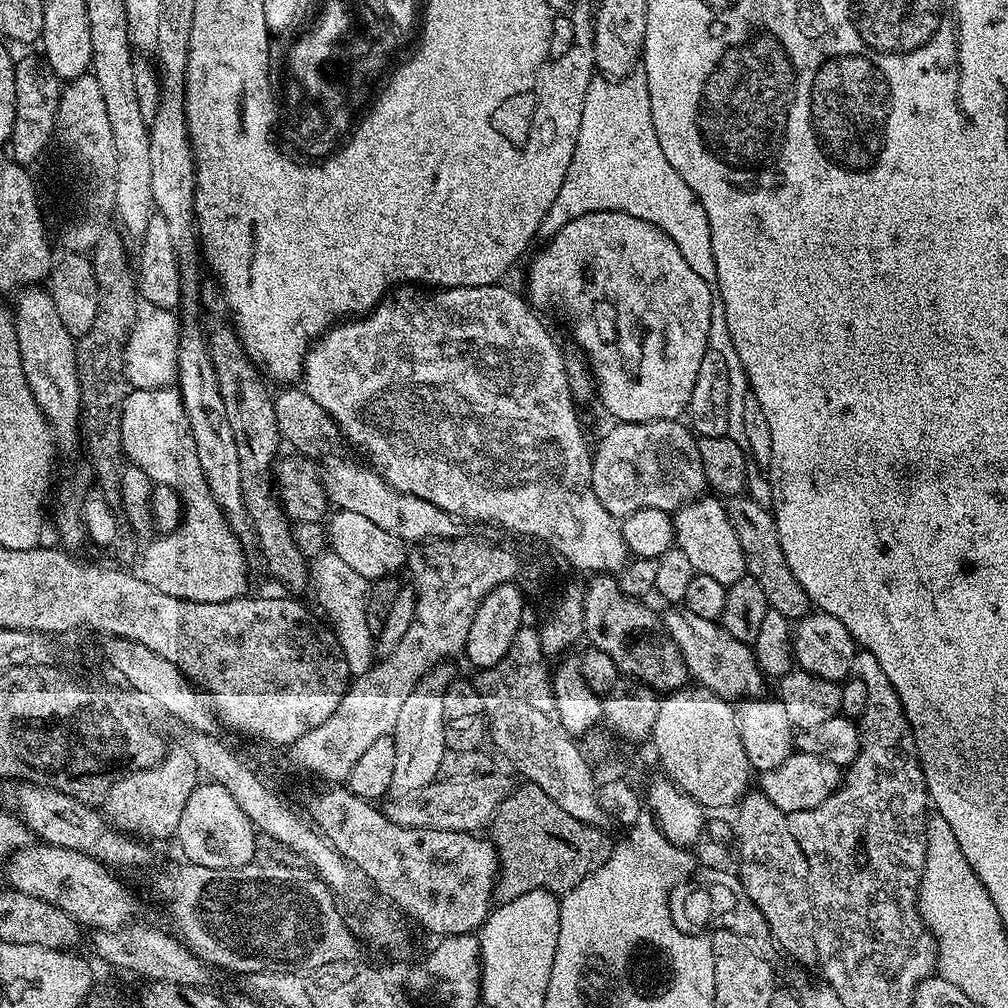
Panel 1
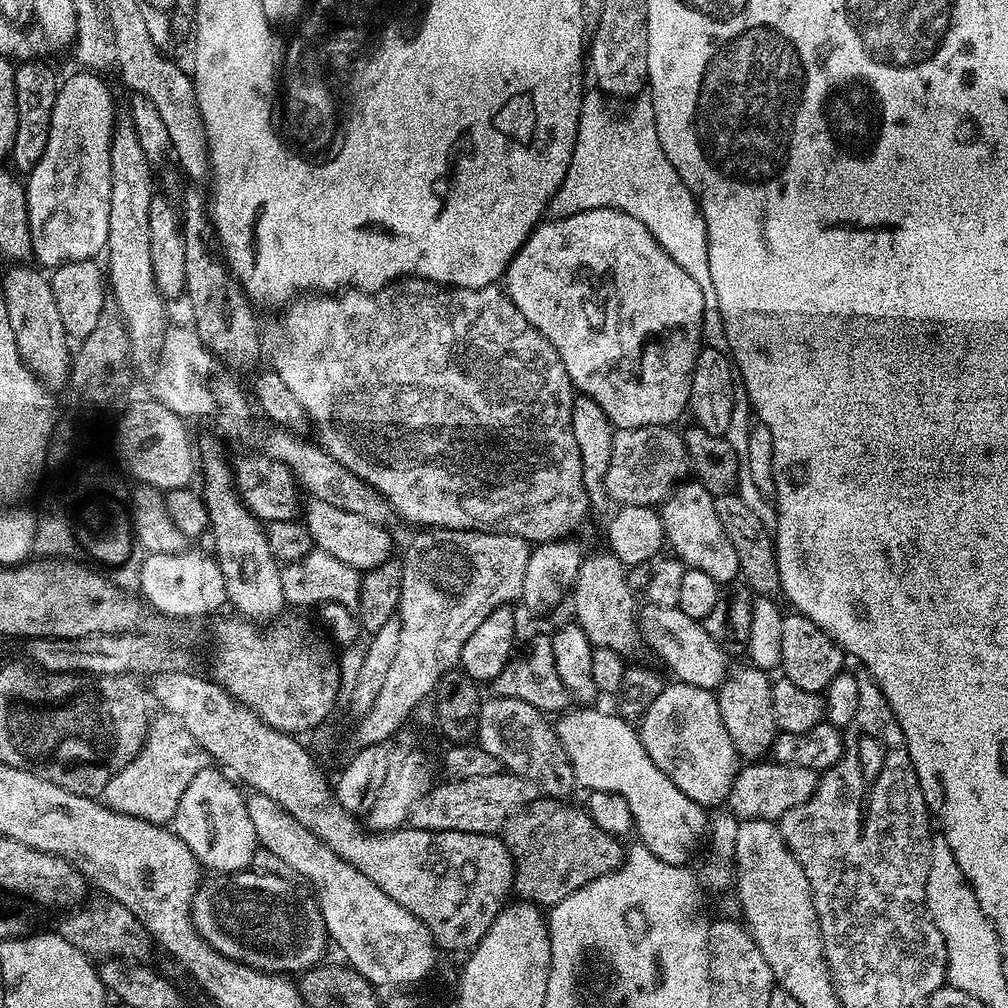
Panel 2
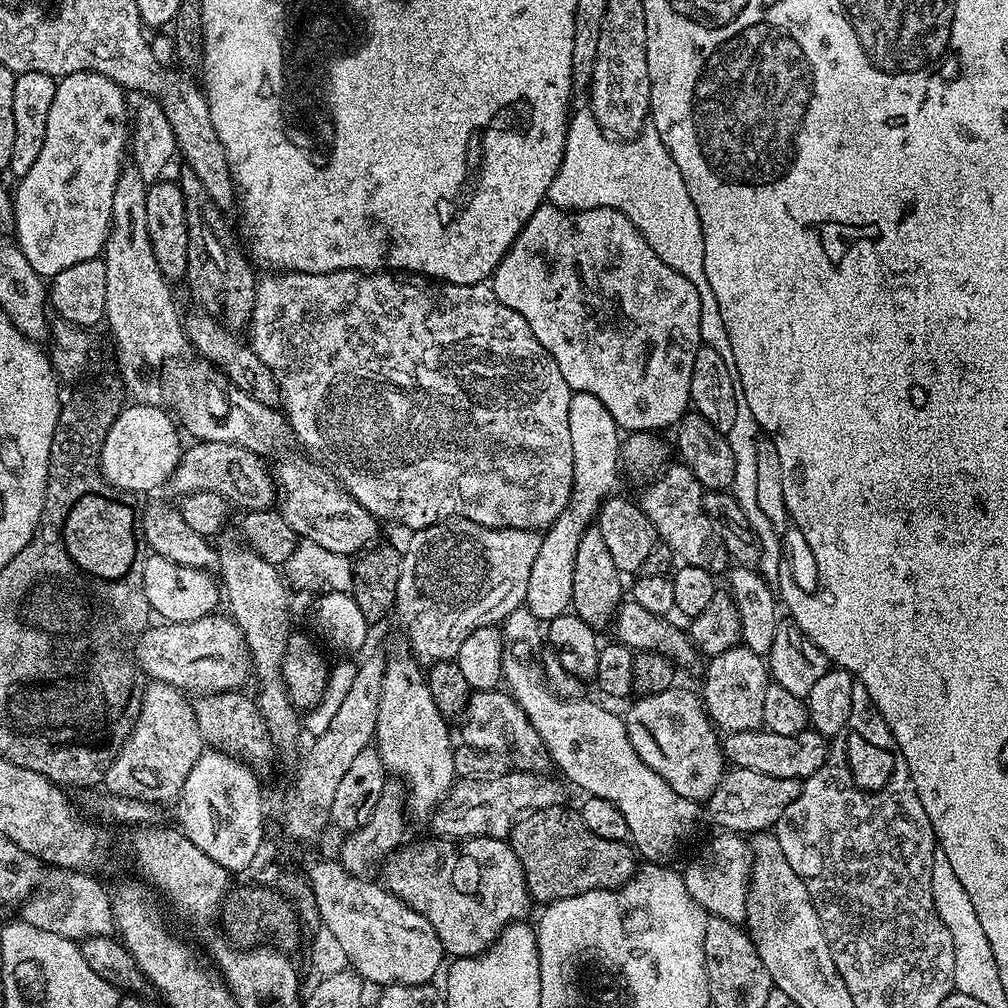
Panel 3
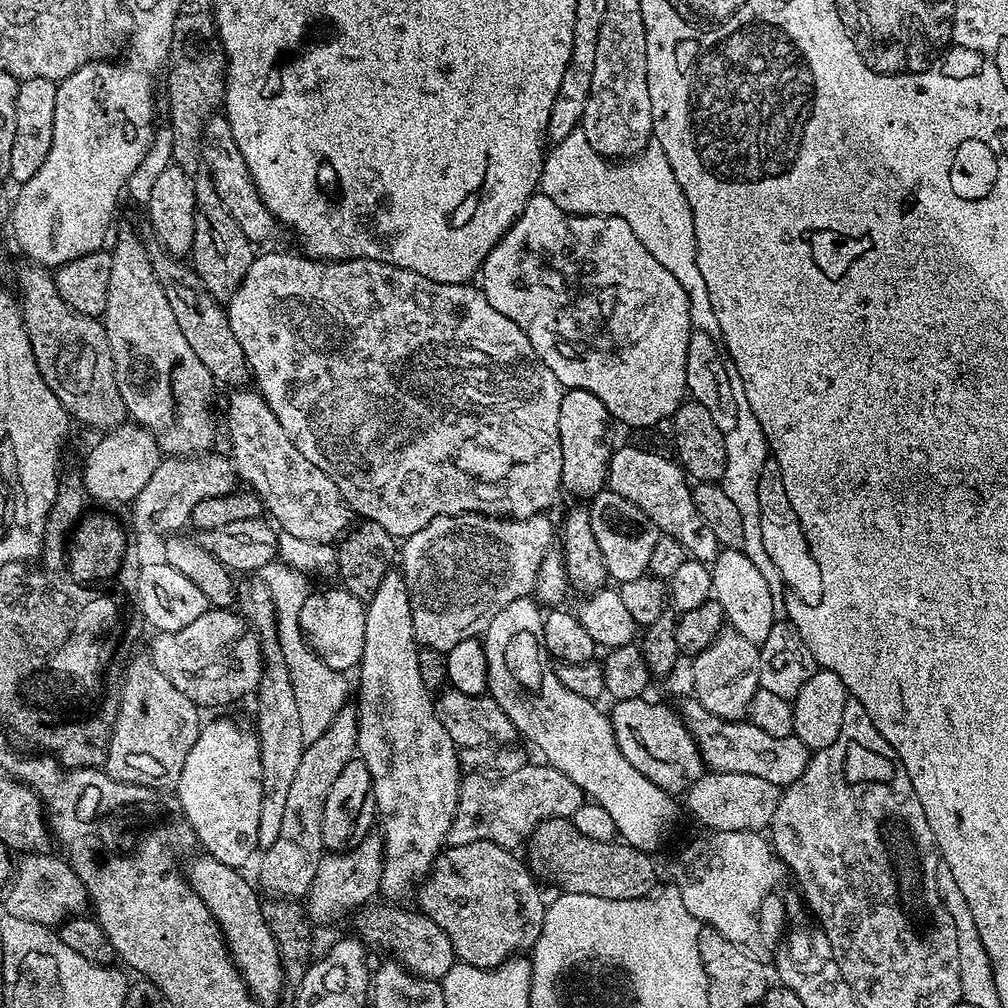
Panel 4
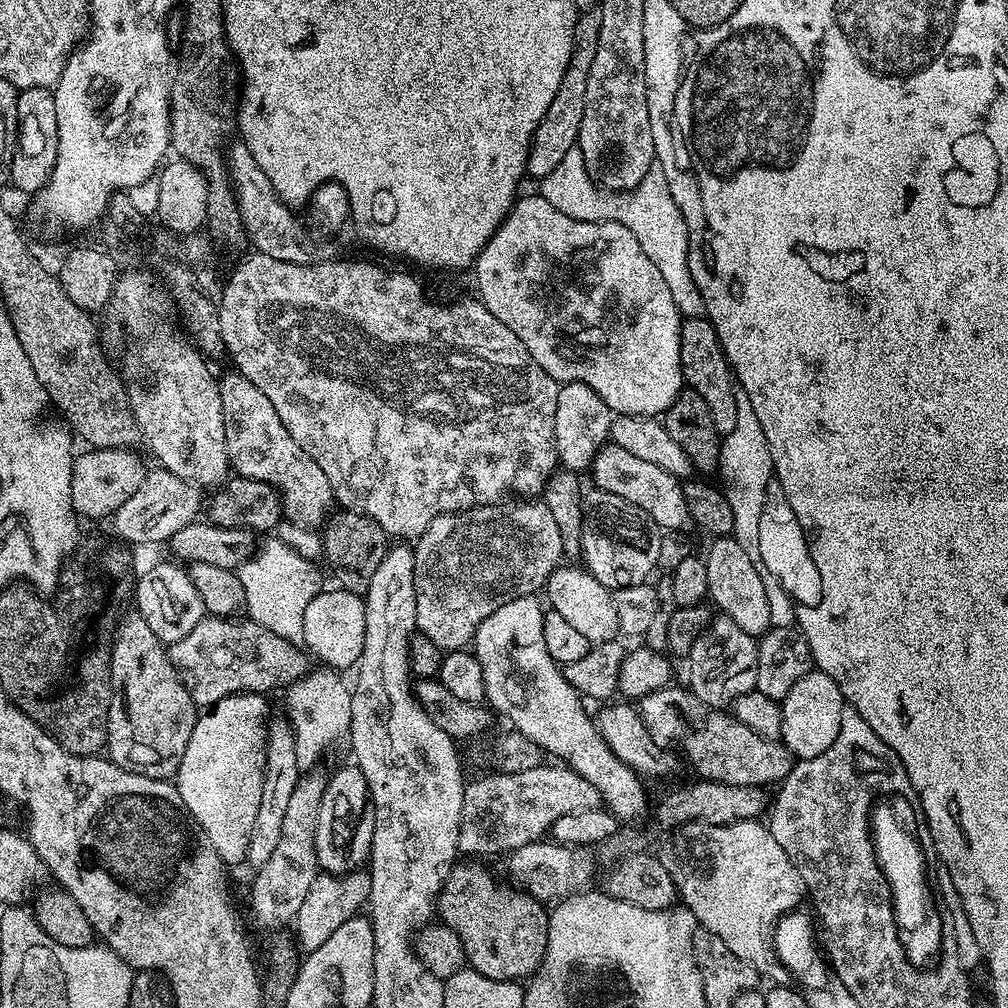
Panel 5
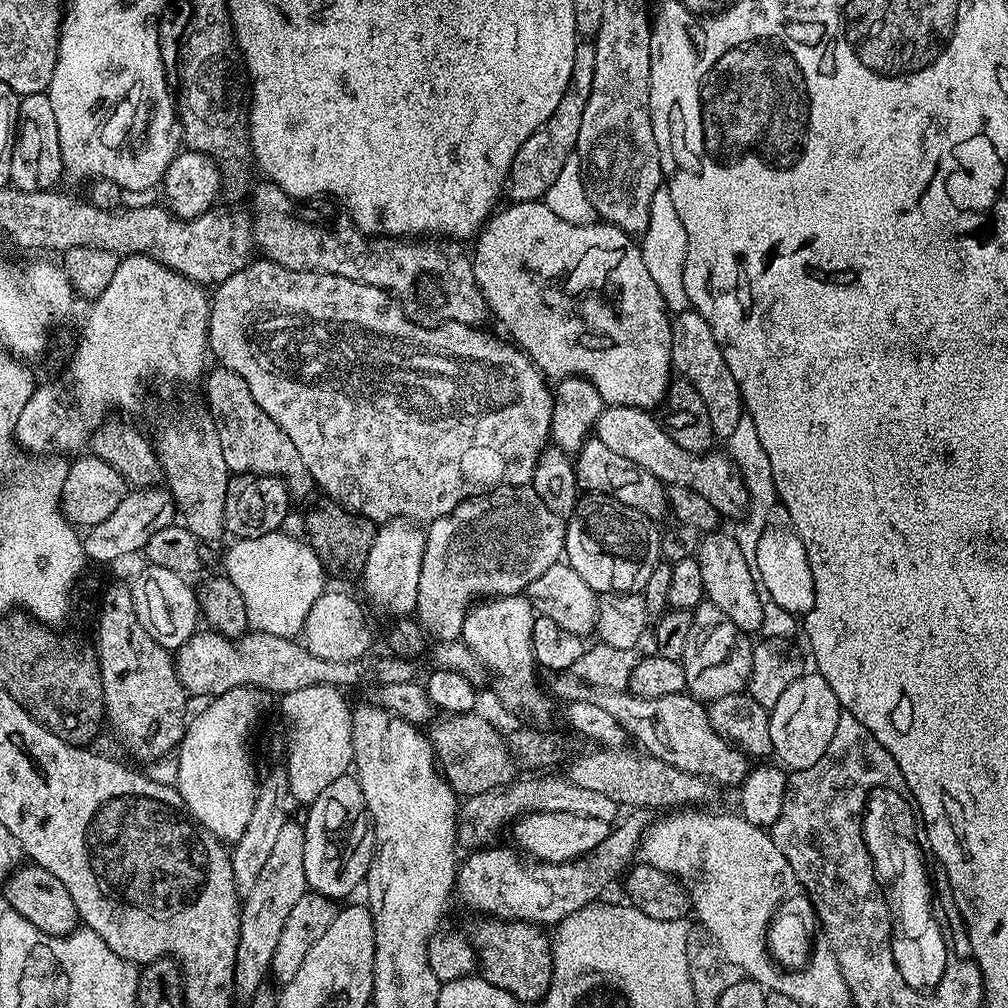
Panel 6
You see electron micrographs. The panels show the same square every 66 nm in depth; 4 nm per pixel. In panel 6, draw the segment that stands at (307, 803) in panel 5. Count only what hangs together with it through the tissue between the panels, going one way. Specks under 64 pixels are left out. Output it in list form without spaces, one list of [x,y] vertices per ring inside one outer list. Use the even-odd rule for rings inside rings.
[[[289,822],[282,826],[282,834],[274,845],[274,851],[262,866],[258,882],[243,897],[240,910],[240,937],[234,970],[234,992],[237,997],[249,998],[255,994],[260,984],[265,983],[272,967],[274,950],[278,950],[278,937],[290,918],[298,898],[309,891],[304,865],[304,830],[299,823]]]

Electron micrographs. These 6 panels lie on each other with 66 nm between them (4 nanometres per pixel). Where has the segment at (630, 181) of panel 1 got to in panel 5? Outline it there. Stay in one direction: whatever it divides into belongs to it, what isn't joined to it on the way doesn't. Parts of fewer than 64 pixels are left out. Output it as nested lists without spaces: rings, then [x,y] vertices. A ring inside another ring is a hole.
[[[575,147],[565,154],[562,162],[558,162],[558,166],[554,166],[554,170],[550,170],[550,174],[542,177],[539,184],[539,195],[547,198],[550,206],[554,206],[554,210],[566,214],[566,218],[574,218],[582,222],[613,220],[619,224],[625,224],[634,234],[634,238],[638,238],[638,246],[642,246],[646,258],[650,258],[650,262],[654,262],[654,266],[658,268],[662,278],[666,280],[666,286],[670,288],[670,295],[674,298],[681,317],[691,318],[705,315],[700,291],[694,286],[694,278],[690,278],[686,222],[682,218],[682,210],[678,210],[678,202],[674,202],[674,194],[670,194],[670,186],[666,182],[663,172],[659,170],[650,171],[645,174],[637,188],[626,192],[614,192],[601,186],[593,177],[589,176],[588,167],[584,165],[580,149]]]

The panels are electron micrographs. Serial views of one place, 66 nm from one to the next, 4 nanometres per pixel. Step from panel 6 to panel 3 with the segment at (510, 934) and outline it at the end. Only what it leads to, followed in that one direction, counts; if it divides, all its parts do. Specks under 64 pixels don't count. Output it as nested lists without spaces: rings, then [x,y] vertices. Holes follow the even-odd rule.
[[[469,836],[466,840],[431,839],[421,844],[405,843],[397,848],[382,865],[382,883],[399,900],[406,902],[406,906],[418,910],[418,914],[422,914],[430,926],[434,926],[449,957],[482,954],[496,941],[507,924],[523,921],[527,917],[524,915],[534,907],[526,886],[526,874],[522,874],[522,862],[518,862],[518,854],[514,854],[507,839],[489,836]]]

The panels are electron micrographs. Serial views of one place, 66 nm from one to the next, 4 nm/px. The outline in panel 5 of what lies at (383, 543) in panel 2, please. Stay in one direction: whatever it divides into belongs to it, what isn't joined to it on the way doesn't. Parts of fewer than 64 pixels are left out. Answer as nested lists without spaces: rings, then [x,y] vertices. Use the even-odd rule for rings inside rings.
[[[229,370],[219,377],[222,394],[222,418],[226,426],[226,450],[231,471],[237,476],[245,476],[258,482],[266,482],[280,495],[283,519],[298,526],[319,529],[326,517],[333,511],[332,487],[322,474],[322,466],[310,458],[290,438],[290,430],[282,426],[278,410],[270,406],[270,398],[250,382],[241,372]]]

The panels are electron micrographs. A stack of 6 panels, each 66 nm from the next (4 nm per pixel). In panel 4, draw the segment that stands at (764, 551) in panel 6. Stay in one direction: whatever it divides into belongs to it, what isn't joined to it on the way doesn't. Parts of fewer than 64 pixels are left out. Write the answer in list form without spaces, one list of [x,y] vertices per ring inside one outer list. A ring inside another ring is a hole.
[[[768,459],[762,466],[762,474],[758,474],[758,514],[762,518],[762,542],[770,554],[770,558],[779,573],[782,574],[785,585],[796,591],[796,600],[806,604],[817,604],[822,598],[822,570],[818,570],[818,562],[814,562],[814,554],[810,554],[804,528],[798,522],[798,514],[794,514],[794,506],[790,506],[790,498],[786,495],[786,485],[782,483],[782,470],[778,462]]]

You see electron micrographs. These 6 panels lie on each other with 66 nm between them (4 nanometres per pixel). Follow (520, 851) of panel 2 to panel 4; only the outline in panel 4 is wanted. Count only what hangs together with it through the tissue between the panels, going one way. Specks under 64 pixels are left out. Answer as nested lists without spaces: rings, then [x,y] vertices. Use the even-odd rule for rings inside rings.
[[[552,816],[549,820],[543,820],[527,841],[528,856],[526,855],[526,860],[531,871],[537,877],[543,878],[545,876],[546,879],[553,880],[558,886],[557,889],[565,892],[594,894],[598,898],[614,898],[615,900],[642,898],[643,896],[652,895],[657,887],[656,868],[652,865],[651,860],[653,857],[642,849],[636,849],[628,843],[612,843],[611,839],[595,840],[586,834],[582,834],[576,829],[576,825],[571,819],[563,816]]]

